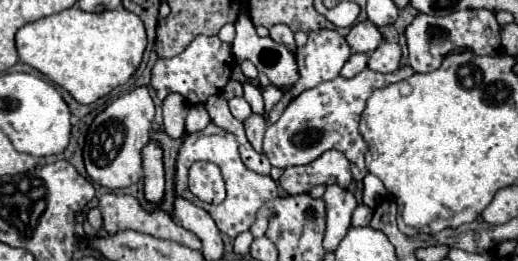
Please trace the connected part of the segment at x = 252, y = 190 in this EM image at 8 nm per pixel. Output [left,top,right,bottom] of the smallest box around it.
[175,122,277,238]

